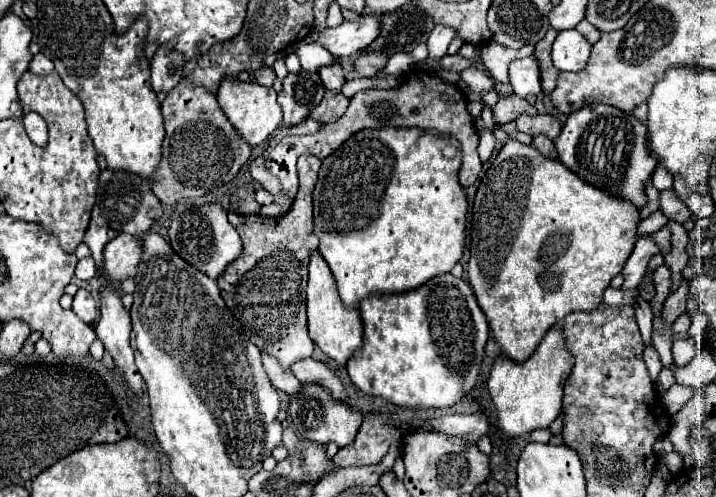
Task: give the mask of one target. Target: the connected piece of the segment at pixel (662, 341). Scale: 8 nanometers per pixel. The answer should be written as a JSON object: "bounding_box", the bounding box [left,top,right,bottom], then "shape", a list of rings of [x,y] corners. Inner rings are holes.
{"bounding_box":[652,327,674,368],"shape":[[[653,327],[652,331],[653,345],[659,353],[663,367],[669,368],[673,364],[672,346],[674,340],[667,336],[661,336]]]}

